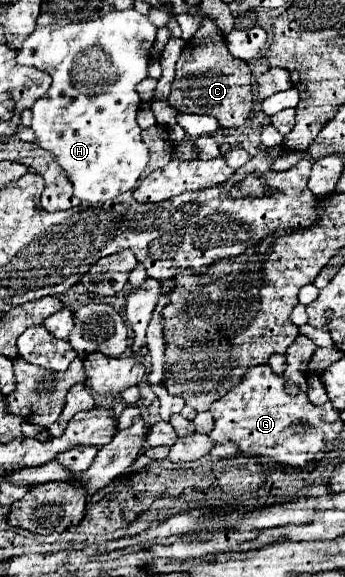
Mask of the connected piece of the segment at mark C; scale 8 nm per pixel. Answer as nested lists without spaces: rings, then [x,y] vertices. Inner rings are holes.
[[[211,17],[201,19],[201,27],[183,47],[167,103],[179,113],[211,115],[219,121],[223,129],[241,127],[251,117],[255,105],[251,69],[245,61],[235,59],[229,53],[225,37],[221,35],[219,27]]]

